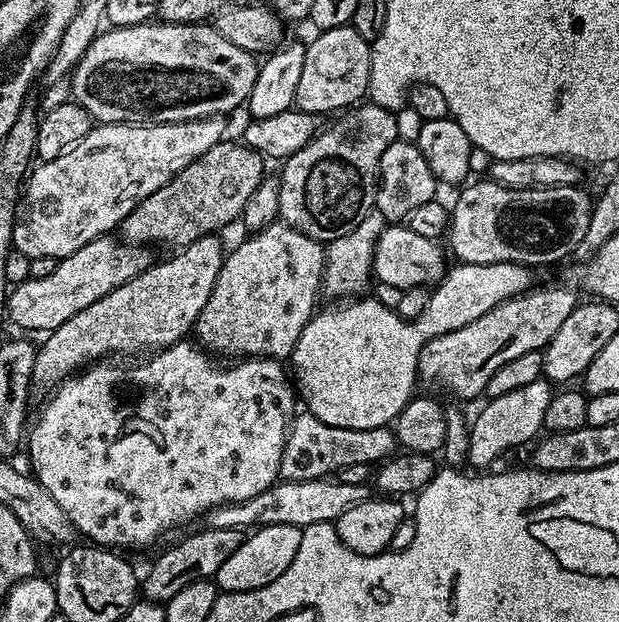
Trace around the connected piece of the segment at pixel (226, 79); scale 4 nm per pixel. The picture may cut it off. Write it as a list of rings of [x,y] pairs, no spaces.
[[[147,22],[127,28],[111,27],[109,31],[103,31],[92,41],[69,77],[70,95],[73,103],[82,107],[89,114],[91,121],[98,124],[171,124],[172,122],[188,122],[189,120],[207,120],[209,116],[227,114],[226,112],[240,107],[241,104],[243,107],[249,101],[250,91],[256,82],[259,66],[255,53],[240,50],[240,46],[232,46],[232,42],[228,42],[228,38],[220,35],[209,23]]]

